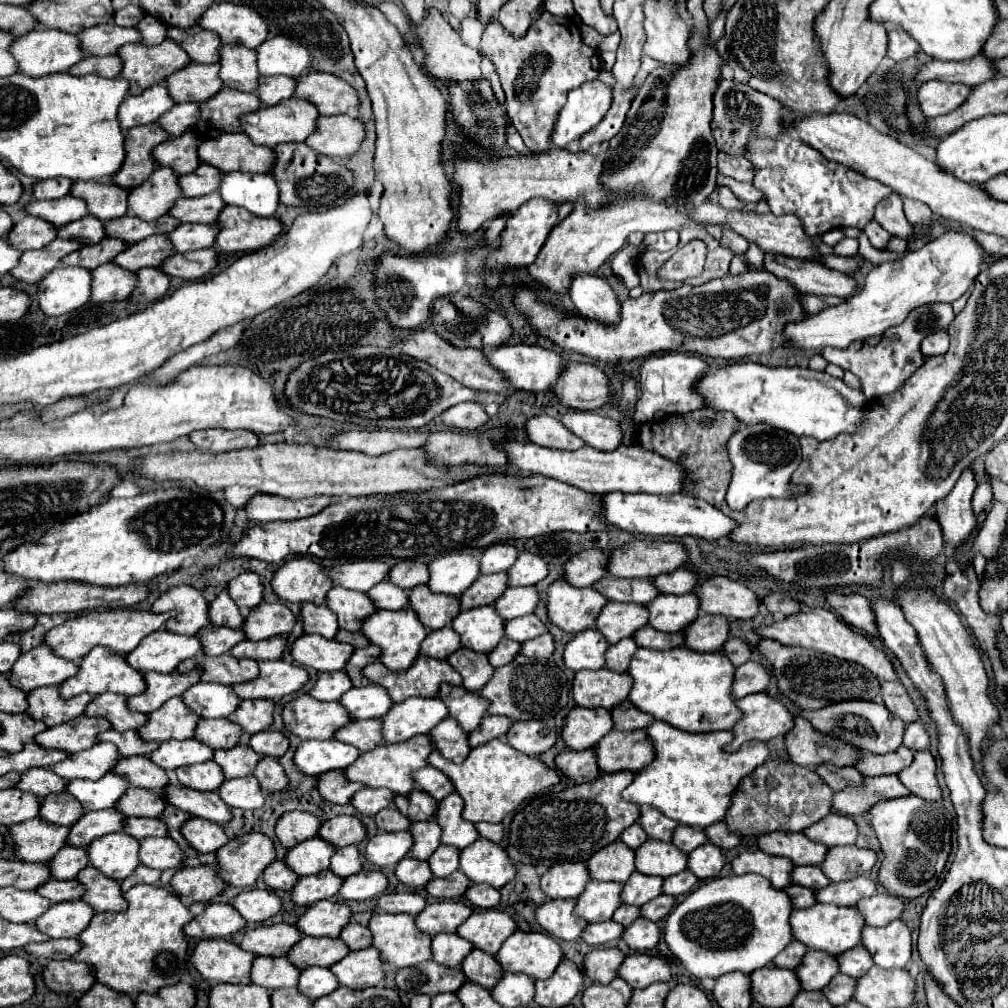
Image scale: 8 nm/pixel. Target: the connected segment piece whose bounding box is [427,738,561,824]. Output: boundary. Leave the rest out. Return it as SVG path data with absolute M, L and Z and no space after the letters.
M501 738L473 748L463 764L453 764L439 752L431 752L427 764L441 770L453 782L455 792L465 800L463 818L473 824L501 822L507 814L515 812L519 806L531 800L531 796L535 796L539 790L555 786L561 780L557 770L549 768L535 756L527 756L509 748Z

